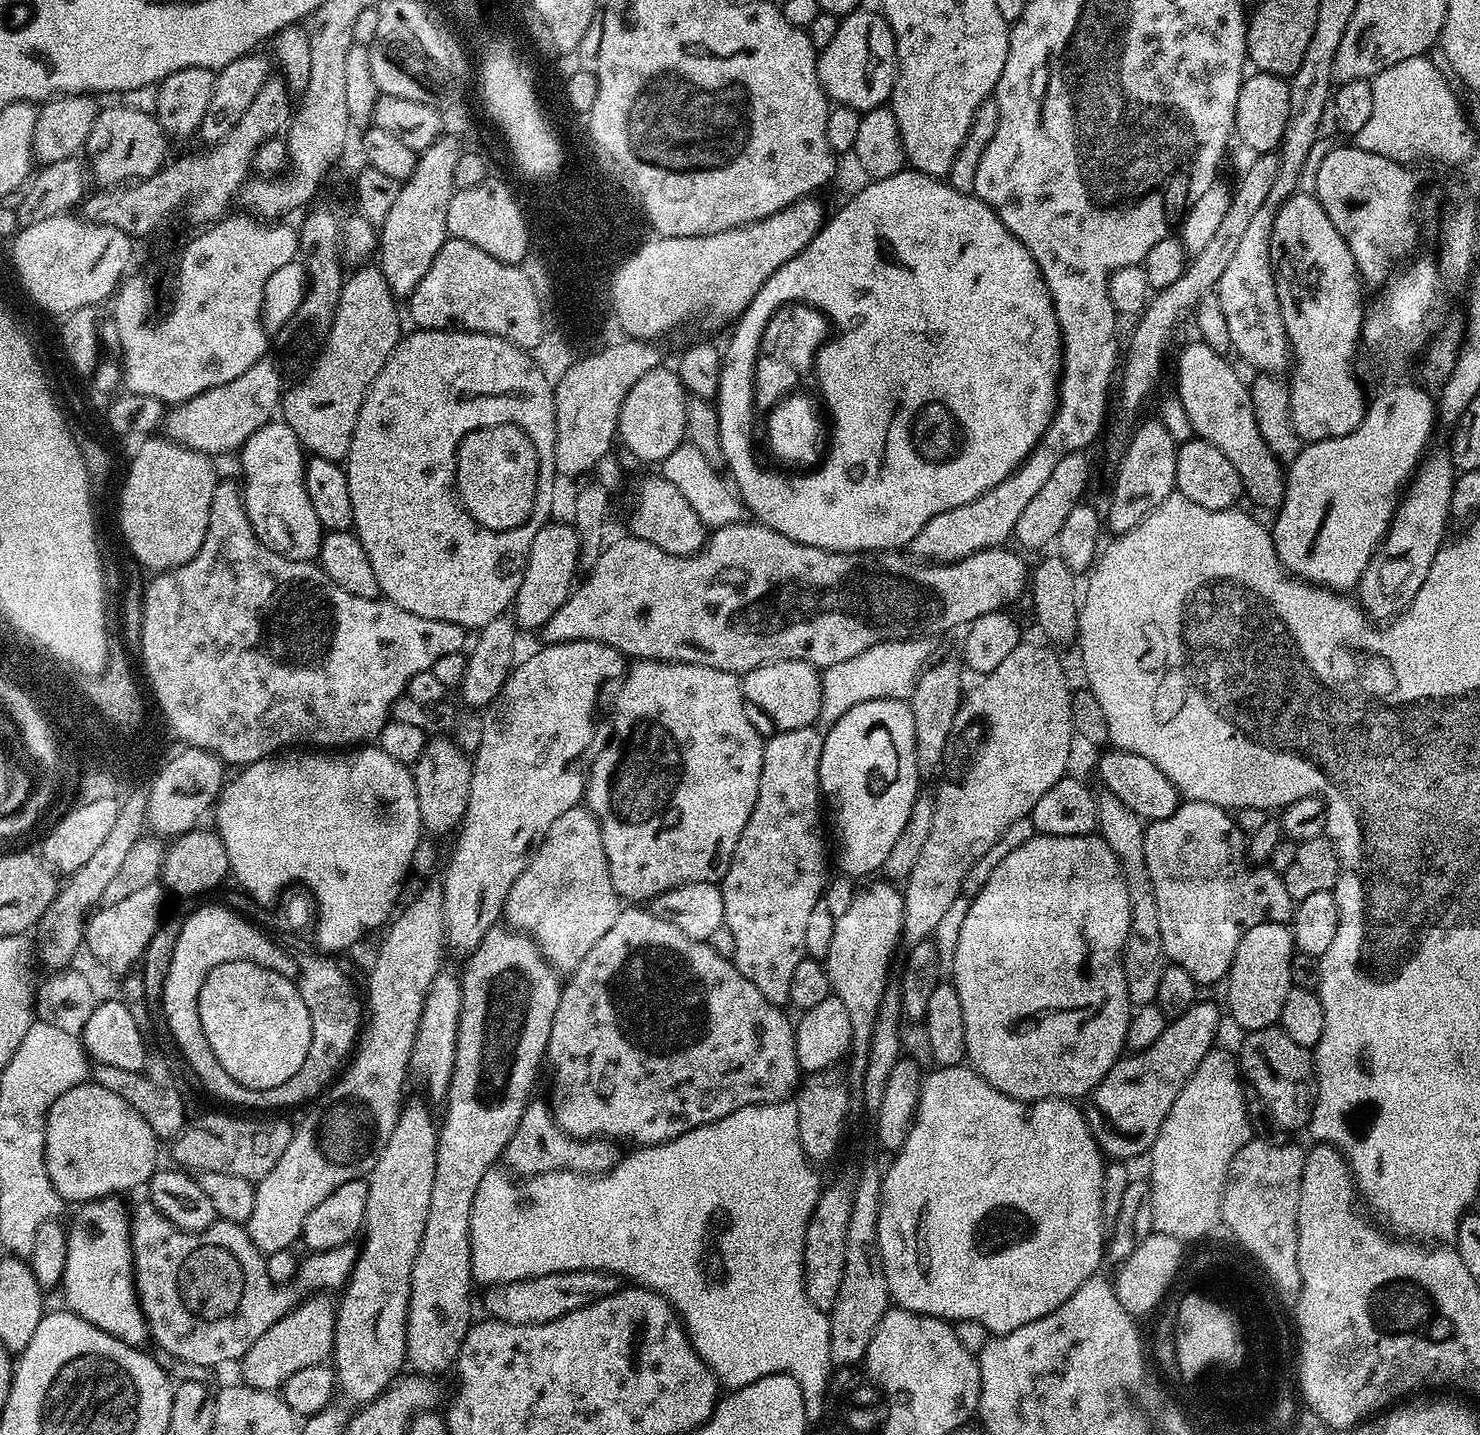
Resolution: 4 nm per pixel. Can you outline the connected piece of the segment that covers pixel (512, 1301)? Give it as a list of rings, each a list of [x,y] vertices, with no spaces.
[[[570,1270],[569,1272],[551,1272],[541,1276],[532,1276],[529,1280],[494,1284],[483,1289],[484,1308],[489,1317],[501,1320],[507,1324],[545,1324],[554,1322],[554,1318],[562,1318],[574,1310],[582,1310],[582,1306],[590,1306],[590,1302],[598,1302],[621,1288],[621,1277],[613,1272],[598,1270]]]

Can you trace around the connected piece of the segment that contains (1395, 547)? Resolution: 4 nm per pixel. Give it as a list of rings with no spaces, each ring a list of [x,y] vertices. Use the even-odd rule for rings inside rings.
[[[1429,447],[1423,456],[1424,461],[1421,462],[1416,477],[1413,480],[1411,477],[1406,491],[1401,495],[1400,503],[1397,504],[1396,512],[1392,516],[1392,524],[1376,547],[1376,553],[1370,558],[1358,585],[1358,603],[1363,608],[1365,616],[1376,622],[1391,622],[1407,610],[1410,602],[1414,602],[1418,590],[1422,590],[1422,582],[1426,582],[1426,574],[1430,574],[1430,566],[1434,566],[1434,558],[1446,542],[1444,531],[1448,528],[1448,520],[1450,521],[1452,488],[1456,485],[1458,473],[1452,466],[1452,454],[1447,447]]]

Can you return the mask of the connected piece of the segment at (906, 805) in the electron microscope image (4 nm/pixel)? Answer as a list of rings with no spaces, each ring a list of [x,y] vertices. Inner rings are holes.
[[[871,700],[856,704],[824,732],[820,790],[836,819],[836,840],[840,843],[839,871],[843,875],[861,878],[883,869],[898,834],[902,834],[902,826],[906,826],[906,818],[910,818],[910,806],[914,806],[921,791],[920,779],[922,773],[916,765],[914,718],[911,707],[905,701]]]

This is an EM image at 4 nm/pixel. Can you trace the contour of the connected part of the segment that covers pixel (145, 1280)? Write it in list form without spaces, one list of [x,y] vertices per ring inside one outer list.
[[[143,1202],[137,1208],[133,1207],[130,1212],[132,1221],[132,1261],[134,1262],[134,1274],[136,1275],[136,1293],[140,1299],[140,1308],[144,1312],[144,1317],[148,1323],[148,1330],[151,1339],[156,1339],[156,1344],[164,1352],[169,1352],[172,1356],[177,1356],[180,1360],[185,1360],[188,1364],[197,1364],[200,1368],[212,1368],[215,1364],[228,1364],[231,1360],[235,1362],[243,1361],[244,1356],[250,1350],[250,1346],[254,1346],[254,1342],[258,1342],[258,1338],[262,1338],[262,1334],[266,1334],[266,1330],[270,1330],[270,1326],[274,1326],[274,1322],[278,1322],[287,1314],[289,1310],[296,1307],[301,1299],[309,1294],[328,1294],[336,1288],[343,1289],[348,1279],[352,1277],[352,1271],[356,1265],[356,1257],[358,1248],[355,1243],[343,1244],[337,1248],[330,1250],[322,1250],[321,1252],[309,1251],[308,1257],[300,1260],[300,1268],[296,1271],[295,1280],[286,1284],[271,1283],[266,1274],[266,1262],[264,1261],[265,1253],[256,1249],[254,1242],[250,1242],[246,1238],[240,1240],[232,1240],[232,1232],[236,1232],[238,1226],[229,1220],[217,1219],[215,1224],[211,1224],[206,1230],[201,1232],[187,1232],[178,1226],[174,1226],[174,1222],[170,1222],[163,1216],[160,1211],[154,1207],[151,1202]]]

